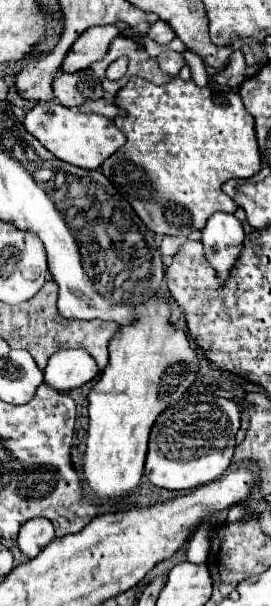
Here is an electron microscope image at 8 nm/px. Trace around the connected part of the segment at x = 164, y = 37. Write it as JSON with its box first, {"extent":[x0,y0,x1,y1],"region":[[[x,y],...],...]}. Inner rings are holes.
{"extent":[146,21,176,45],"region":[[[156,21],[156,23],[150,25],[150,31],[148,31],[146,37],[152,39],[152,41],[156,41],[158,45],[168,45],[176,35],[174,35],[174,31],[170,29],[168,23],[164,23],[164,21]]]}

